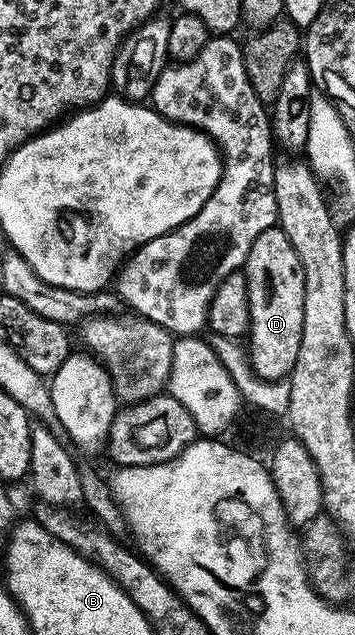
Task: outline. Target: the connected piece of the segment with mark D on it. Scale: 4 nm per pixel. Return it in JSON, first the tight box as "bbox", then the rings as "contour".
{"bbox":[245,225,304,381],"contour":[[[271,225],[268,229],[264,229],[264,233],[260,233],[260,237],[256,237],[256,241],[252,241],[252,249],[248,249],[248,257],[246,258],[245,265],[246,280],[248,281],[248,297],[249,297],[249,317],[250,317],[250,330],[248,332],[248,340],[252,347],[249,345],[248,358],[258,359],[258,368],[254,373],[262,379],[268,381],[279,381],[287,378],[290,372],[293,371],[294,365],[299,357],[300,340],[303,336],[303,323],[304,323],[304,267],[300,262],[300,257],[296,254],[296,249],[292,249],[292,241],[288,241],[288,237],[284,237],[282,228],[277,225]]]}

